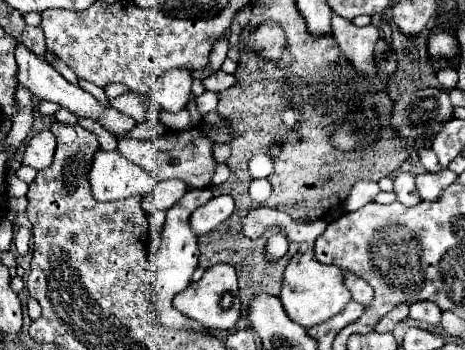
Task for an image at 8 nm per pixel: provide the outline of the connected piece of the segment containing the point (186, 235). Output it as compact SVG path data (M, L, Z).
M198 188L198 190L188 190L178 202L176 206L172 206L166 214L166 222L162 228L162 244L158 248L158 282L156 282L156 314L160 324L164 324L166 328L184 328L184 330L200 330L202 326L196 324L194 320L186 318L184 314L180 314L174 306L172 306L172 298L184 290L190 284L192 272L198 268L198 242L196 236L192 236L190 232L190 214L206 204L212 198L212 190L210 188Z

